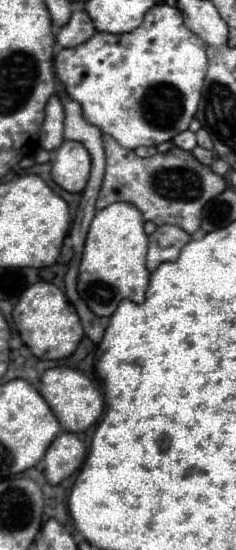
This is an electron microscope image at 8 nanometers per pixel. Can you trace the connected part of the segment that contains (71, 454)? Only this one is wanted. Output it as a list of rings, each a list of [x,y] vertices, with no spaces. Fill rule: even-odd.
[[[72,432],[58,434],[44,456],[46,480],[50,484],[60,484],[62,480],[80,470],[84,458],[86,458],[86,446],[76,434]]]

